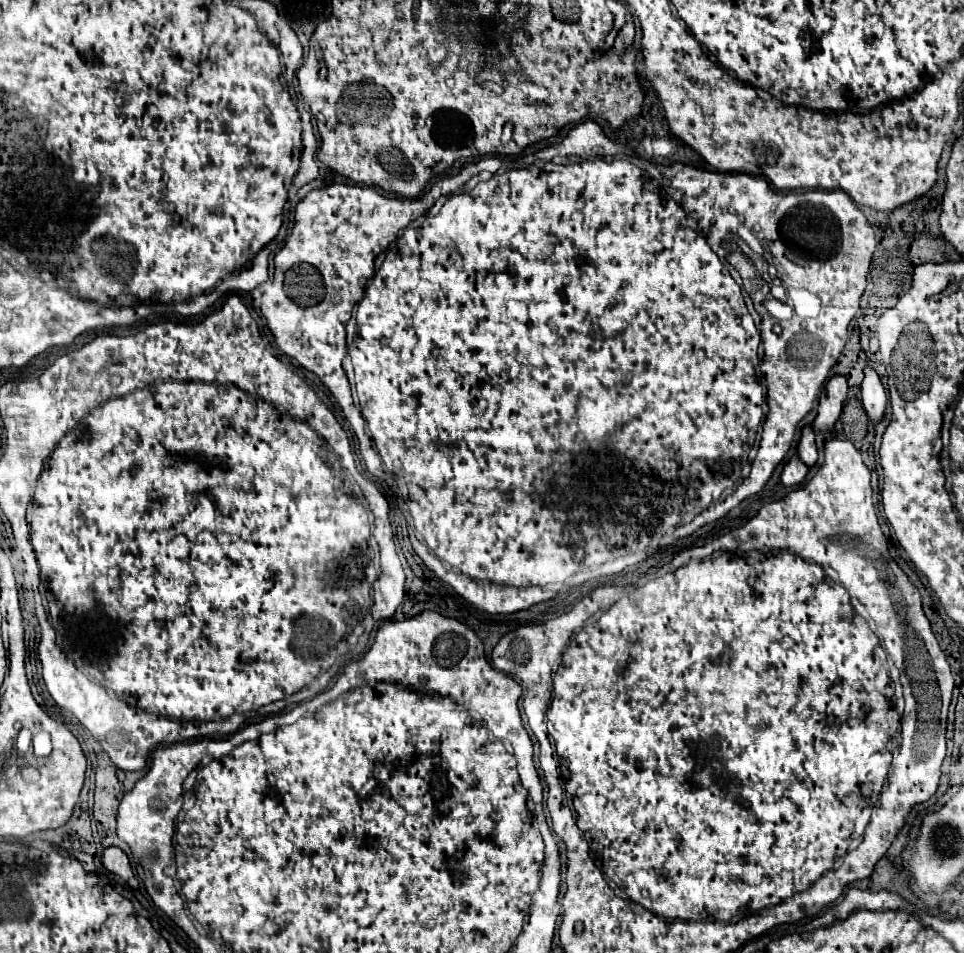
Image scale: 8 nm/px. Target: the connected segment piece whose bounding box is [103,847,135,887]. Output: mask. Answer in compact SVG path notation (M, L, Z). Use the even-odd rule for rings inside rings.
M117 847L105 849L103 865L105 865L107 871L119 875L123 881L127 881L131 887L135 887L135 877L133 877L131 865L129 865L129 859L127 859L127 855L121 849L117 849Z

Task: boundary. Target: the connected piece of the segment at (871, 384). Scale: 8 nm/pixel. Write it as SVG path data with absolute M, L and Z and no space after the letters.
M871 367L865 369L865 379L861 383L861 401L871 421L879 421L883 417L887 407L887 393L881 385L879 375Z

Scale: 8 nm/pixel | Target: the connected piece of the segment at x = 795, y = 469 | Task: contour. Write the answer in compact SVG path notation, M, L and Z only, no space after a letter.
M793 457L793 459L785 465L785 469L783 469L783 473L781 473L781 483L783 483L785 487L797 487L797 485L803 483L805 475L807 475L807 467L803 467L801 459Z

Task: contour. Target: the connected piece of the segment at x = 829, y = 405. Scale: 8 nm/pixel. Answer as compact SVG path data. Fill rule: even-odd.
M835 375L829 379L829 383L825 385L825 391L819 397L819 413L817 419L813 421L813 431L815 433L827 433L835 421L841 415L843 409L843 401L847 397L847 381L843 375Z

